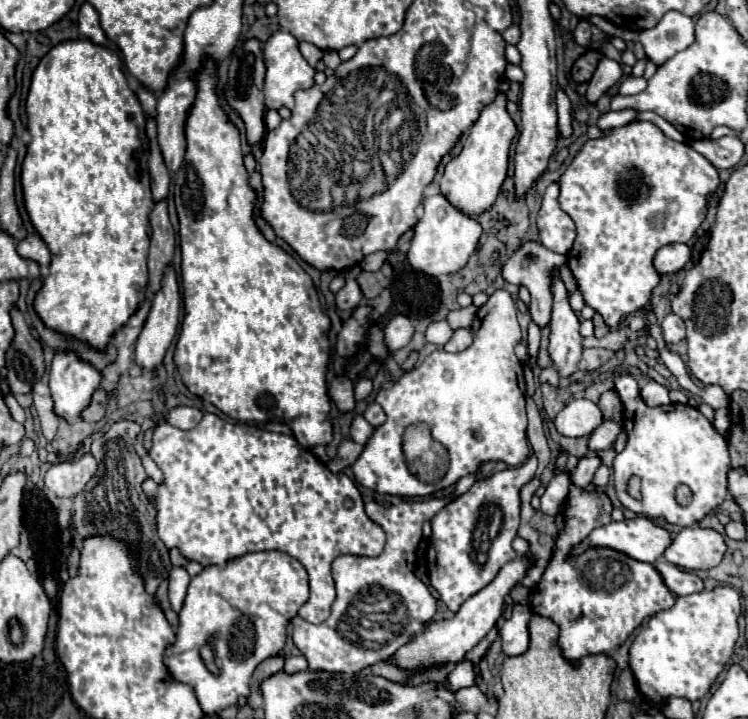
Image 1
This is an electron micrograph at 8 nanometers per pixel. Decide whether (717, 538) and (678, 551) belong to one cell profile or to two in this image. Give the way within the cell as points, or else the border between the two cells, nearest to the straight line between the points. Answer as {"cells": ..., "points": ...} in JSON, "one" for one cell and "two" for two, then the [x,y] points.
{"cells":"one","points":[[698,548]]}

